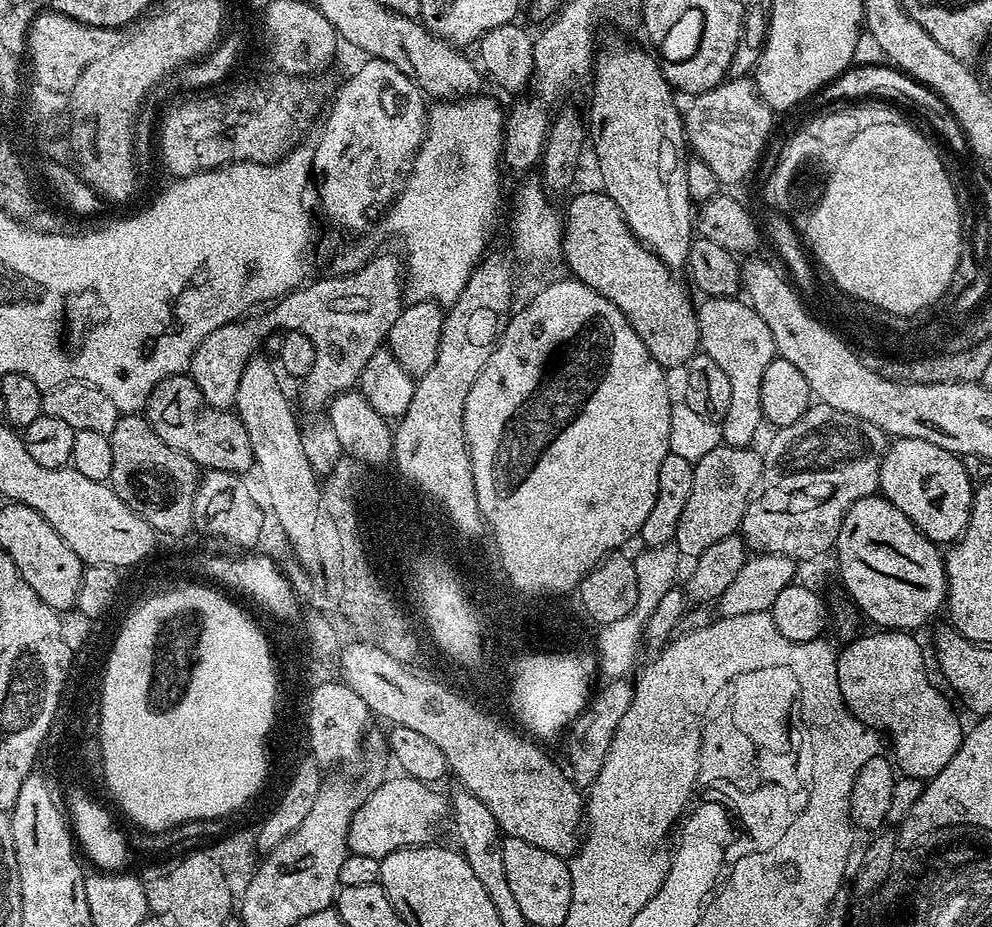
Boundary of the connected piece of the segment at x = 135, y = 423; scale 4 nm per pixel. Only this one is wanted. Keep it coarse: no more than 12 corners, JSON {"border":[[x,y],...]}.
{"border":[[140,414],[110,437],[110,486],[157,533],[193,531],[201,469]]}

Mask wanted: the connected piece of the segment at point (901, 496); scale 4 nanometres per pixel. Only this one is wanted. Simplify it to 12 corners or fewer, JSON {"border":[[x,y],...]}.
{"border":[[922,438],[887,445],[879,491],[937,546],[959,540],[974,481]]}

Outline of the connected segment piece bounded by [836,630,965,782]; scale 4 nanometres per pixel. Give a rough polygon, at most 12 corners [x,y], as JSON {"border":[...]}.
{"border":[[908,630],[839,649],[838,686],[925,782],[965,729]]}

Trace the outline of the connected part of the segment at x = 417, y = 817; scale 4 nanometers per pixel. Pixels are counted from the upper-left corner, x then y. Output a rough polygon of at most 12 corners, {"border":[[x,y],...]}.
{"border":[[389,775],[362,802],[348,850],[381,861],[428,846],[450,804]]}

